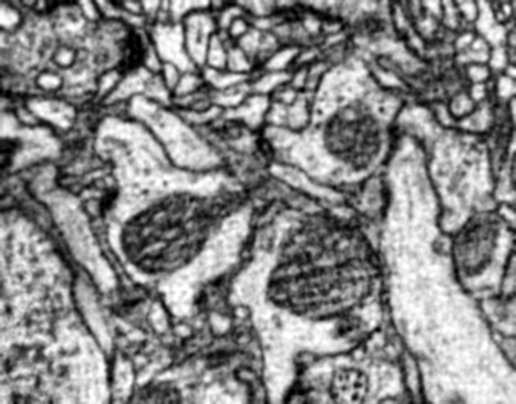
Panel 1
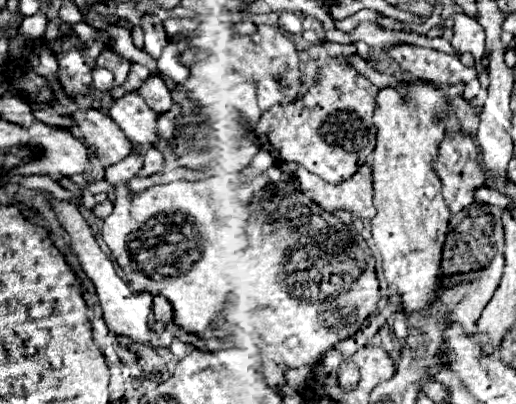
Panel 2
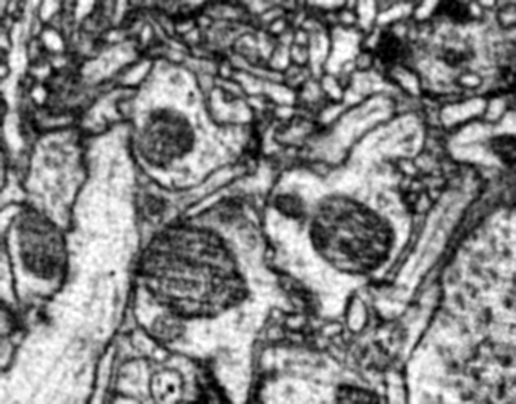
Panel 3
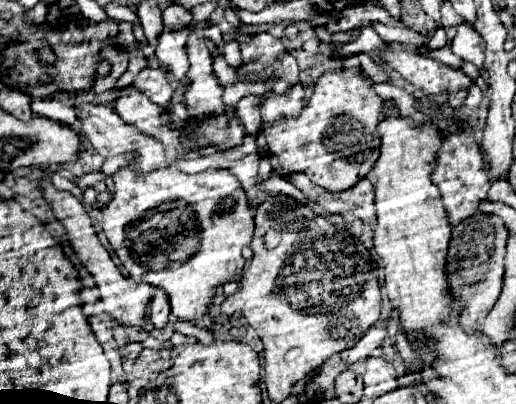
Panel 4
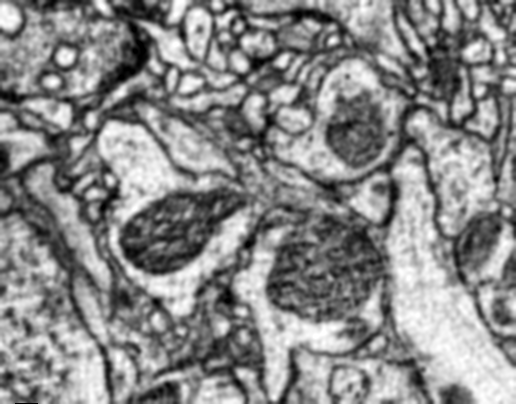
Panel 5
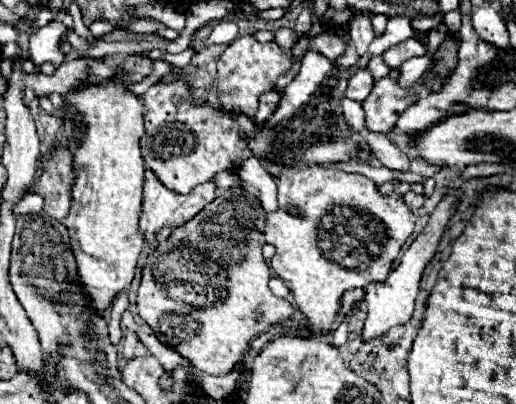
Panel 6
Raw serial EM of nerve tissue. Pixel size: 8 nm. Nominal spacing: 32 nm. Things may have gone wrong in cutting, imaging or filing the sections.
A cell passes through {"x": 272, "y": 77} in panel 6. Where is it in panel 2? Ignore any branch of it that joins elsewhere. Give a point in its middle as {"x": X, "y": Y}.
{"x": 268, "y": 55}

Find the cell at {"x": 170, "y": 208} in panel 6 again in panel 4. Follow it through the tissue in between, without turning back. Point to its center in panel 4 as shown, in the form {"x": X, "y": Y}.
{"x": 359, "y": 201}

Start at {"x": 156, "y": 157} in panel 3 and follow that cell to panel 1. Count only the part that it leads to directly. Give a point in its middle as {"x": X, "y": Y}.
{"x": 346, "y": 138}

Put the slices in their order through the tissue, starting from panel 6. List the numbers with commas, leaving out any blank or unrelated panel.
6, 2, 4, 3, 1, 5

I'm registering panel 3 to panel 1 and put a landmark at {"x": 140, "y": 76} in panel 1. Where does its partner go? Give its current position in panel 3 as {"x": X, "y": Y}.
{"x": 375, "y": 76}

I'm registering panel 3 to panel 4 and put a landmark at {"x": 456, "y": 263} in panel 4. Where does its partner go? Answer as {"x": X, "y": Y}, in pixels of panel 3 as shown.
{"x": 59, "y": 263}

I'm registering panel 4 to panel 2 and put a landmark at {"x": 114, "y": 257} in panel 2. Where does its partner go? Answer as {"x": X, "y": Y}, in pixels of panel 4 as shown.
{"x": 113, "y": 247}

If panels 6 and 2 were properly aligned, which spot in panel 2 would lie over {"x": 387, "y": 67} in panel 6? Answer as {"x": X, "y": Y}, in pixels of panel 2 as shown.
{"x": 129, "y": 77}

